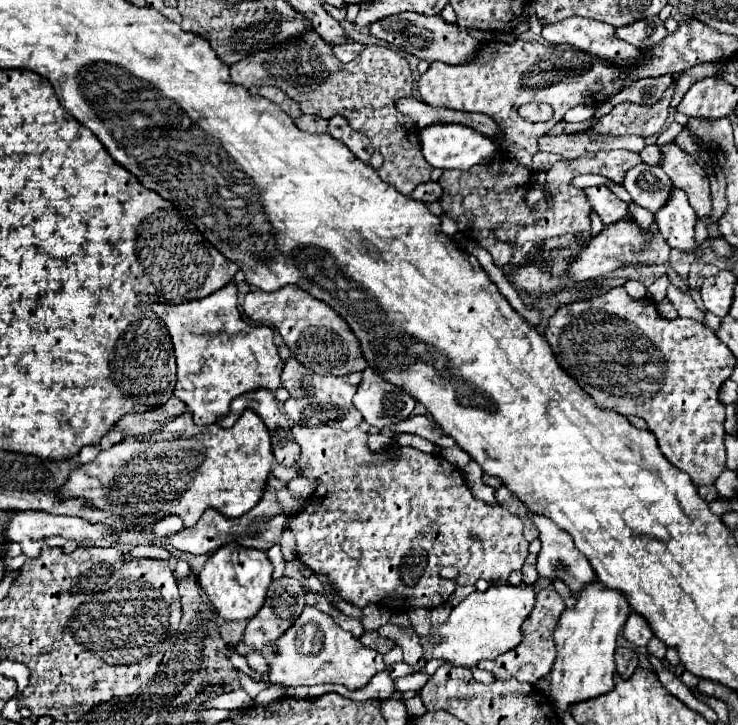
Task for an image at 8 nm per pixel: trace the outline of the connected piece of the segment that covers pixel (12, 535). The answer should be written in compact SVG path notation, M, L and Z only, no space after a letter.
M15 512L13 520L9 522L7 528L7 540L13 540L17 544L21 544L23 554L27 558L37 558L41 554L43 546L63 546L63 542L67 540L107 540L113 538L115 534L115 526L109 524L93 524L89 520L77 518L77 516L53 516L47 512Z

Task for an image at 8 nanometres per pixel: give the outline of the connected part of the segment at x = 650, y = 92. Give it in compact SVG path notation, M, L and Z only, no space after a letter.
M659 76L659 78L645 78L645 80L637 80L631 86L623 88L619 94L611 96L609 102L621 104L621 102L637 102L637 104L655 104L661 94L671 86L673 76Z

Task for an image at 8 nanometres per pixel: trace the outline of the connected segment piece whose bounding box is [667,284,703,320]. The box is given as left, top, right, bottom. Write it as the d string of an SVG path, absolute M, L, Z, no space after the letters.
M669 284L667 298L673 302L673 306L679 312L679 316L687 316L687 318L693 318L693 320L703 320L703 312L697 308L693 298L689 294L681 292L677 286Z

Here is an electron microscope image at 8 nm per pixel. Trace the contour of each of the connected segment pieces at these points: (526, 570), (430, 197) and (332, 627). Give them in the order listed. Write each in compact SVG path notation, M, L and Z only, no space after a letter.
M529 554L527 560L525 560L525 564L523 564L523 568L521 568L521 572L523 572L523 582L525 582L525 584L535 584L535 580L539 578L539 574L537 574L537 570L535 570L535 562L537 562L537 556L535 556L535 554Z
M425 182L425 184L419 184L411 196L421 202L439 202L443 196L443 188L439 186L439 182Z
M305 606L301 618L297 618L293 628L289 628L289 632L285 632L285 636L277 640L277 652L273 652L273 648L263 648L257 652L261 652L271 664L269 682L281 686L343 684L349 690L359 690L381 670L387 670L393 680L411 674L409 666L405 666L403 662L387 666L379 652L365 648L349 632L337 626L329 614L323 614L311 606Z

